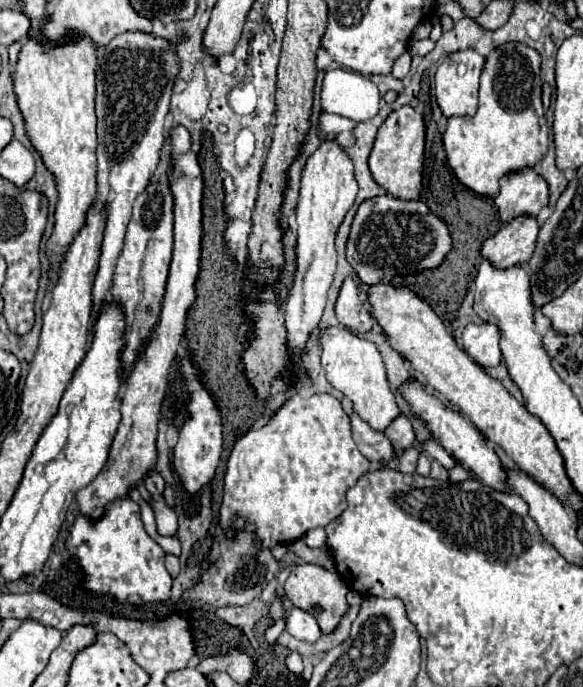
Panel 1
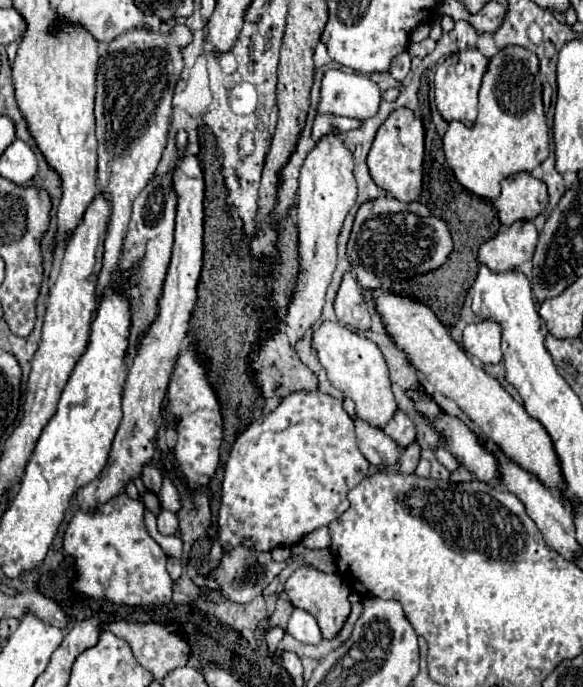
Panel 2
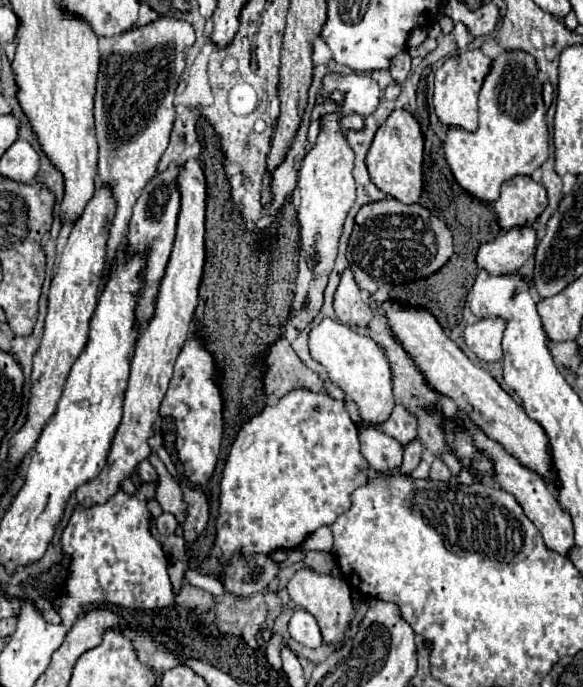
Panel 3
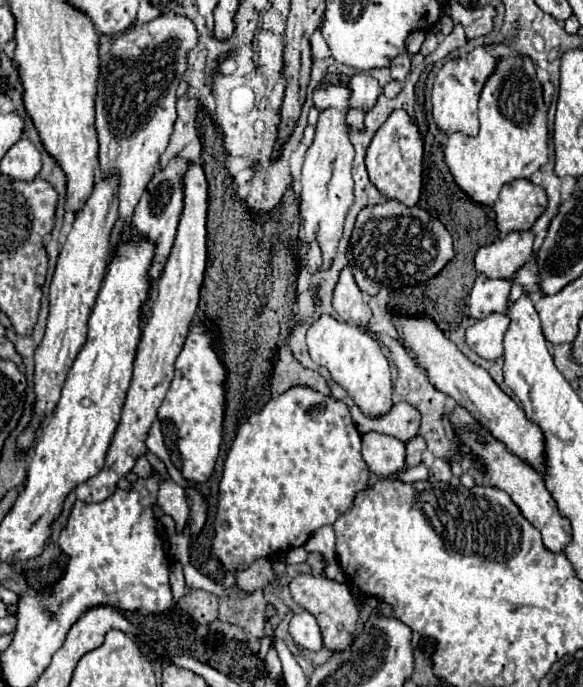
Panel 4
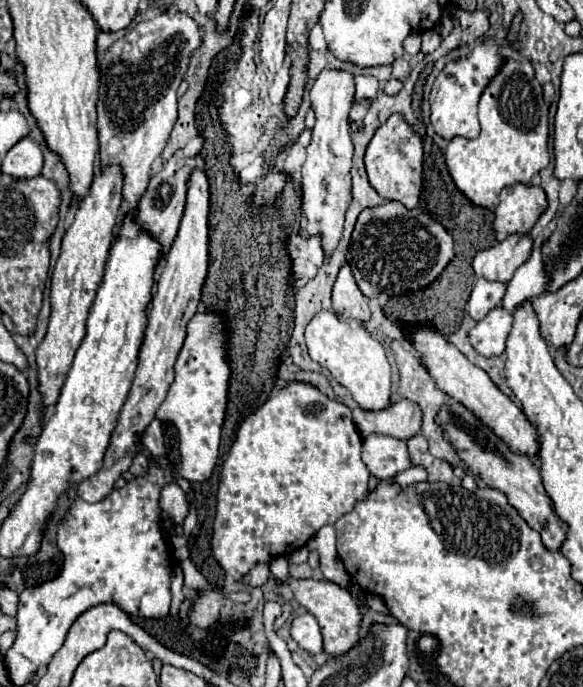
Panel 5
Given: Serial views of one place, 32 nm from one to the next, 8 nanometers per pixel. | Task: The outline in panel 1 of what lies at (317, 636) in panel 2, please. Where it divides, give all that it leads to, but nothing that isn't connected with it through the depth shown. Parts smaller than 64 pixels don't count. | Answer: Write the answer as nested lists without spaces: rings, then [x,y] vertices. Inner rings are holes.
[[[292,608],[286,620],[286,632],[292,634],[294,638],[302,640],[302,642],[318,642],[320,640],[320,628],[316,624],[316,618],[300,608]]]

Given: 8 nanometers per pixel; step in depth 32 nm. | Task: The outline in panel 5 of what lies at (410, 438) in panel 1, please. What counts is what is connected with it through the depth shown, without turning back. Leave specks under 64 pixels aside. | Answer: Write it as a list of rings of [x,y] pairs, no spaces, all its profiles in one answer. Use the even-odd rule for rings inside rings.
[[[406,398],[380,412],[366,412],[362,408],[354,408],[352,418],[362,436],[384,434],[398,440],[408,440],[416,436],[422,426],[420,406]]]

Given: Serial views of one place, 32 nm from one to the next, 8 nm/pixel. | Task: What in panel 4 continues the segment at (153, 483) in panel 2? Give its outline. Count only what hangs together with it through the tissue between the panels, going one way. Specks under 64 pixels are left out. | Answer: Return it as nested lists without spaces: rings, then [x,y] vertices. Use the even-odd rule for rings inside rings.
[[[140,456],[140,458],[136,460],[136,464],[134,464],[132,472],[134,472],[136,476],[142,476],[142,478],[148,478],[148,476],[152,474],[152,466],[150,466],[150,462],[148,462],[148,460],[144,458],[144,456]]]

